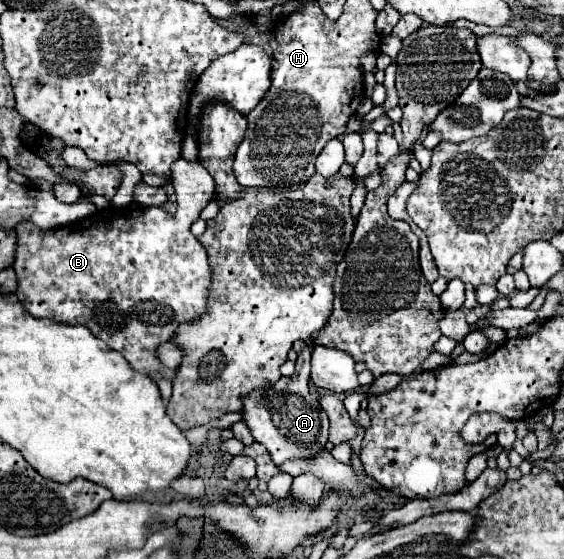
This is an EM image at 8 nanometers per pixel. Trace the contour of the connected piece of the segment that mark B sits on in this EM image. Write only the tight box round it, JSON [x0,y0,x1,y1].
[16,157,214,383]

